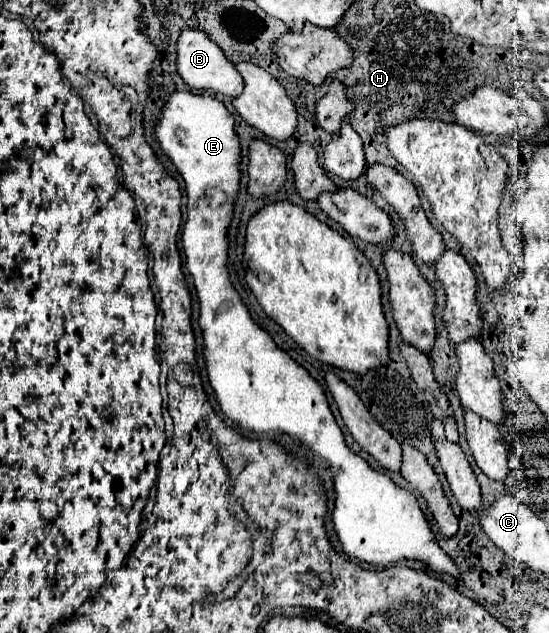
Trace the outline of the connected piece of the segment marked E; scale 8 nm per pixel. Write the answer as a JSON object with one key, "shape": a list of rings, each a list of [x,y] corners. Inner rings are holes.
{"shape":[[[175,91],[161,111],[155,139],[187,185],[187,223],[181,239],[187,269],[193,275],[201,305],[199,325],[205,339],[209,383],[221,411],[251,431],[283,431],[329,463],[337,493],[333,525],[349,557],[379,565],[413,559],[423,561],[435,573],[447,573],[459,579],[457,565],[437,545],[417,499],[407,489],[397,487],[387,475],[371,469],[363,457],[345,445],[323,387],[283,353],[267,331],[253,323],[245,303],[239,301],[239,293],[229,281],[227,231],[233,221],[241,181],[241,145],[231,113],[217,97]]]}

